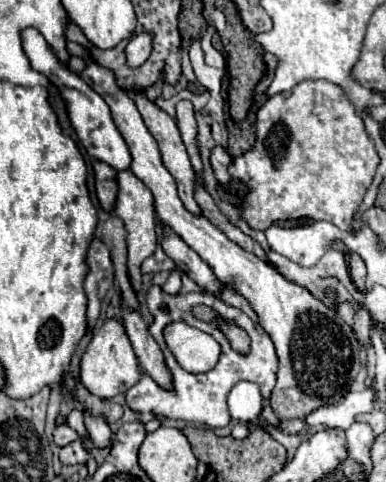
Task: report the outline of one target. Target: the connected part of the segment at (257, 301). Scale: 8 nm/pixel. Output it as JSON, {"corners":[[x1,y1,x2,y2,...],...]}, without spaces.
{"corners":[[90,62,80,78,110,106,112,120,124,136,132,154,130,170,152,192,154,208,160,222,172,228,214,270,214,274,218,274,218,278,226,282,226,286,248,298,254,312,258,314,260,326,272,338,280,368,276,388,270,394,270,406,278,420,306,418,320,406,340,400,348,392,352,380,360,370,360,350,352,328,338,316,336,310,314,298,306,288,290,282,274,266,254,258,254,254,246,254,246,250,234,246,234,242,230,242,214,224,210,224,206,218,194,218,194,214,190,214,182,206,176,192,176,182,162,162,156,140,144,126,144,120,134,100,116,84,116,74,112,70]]}

